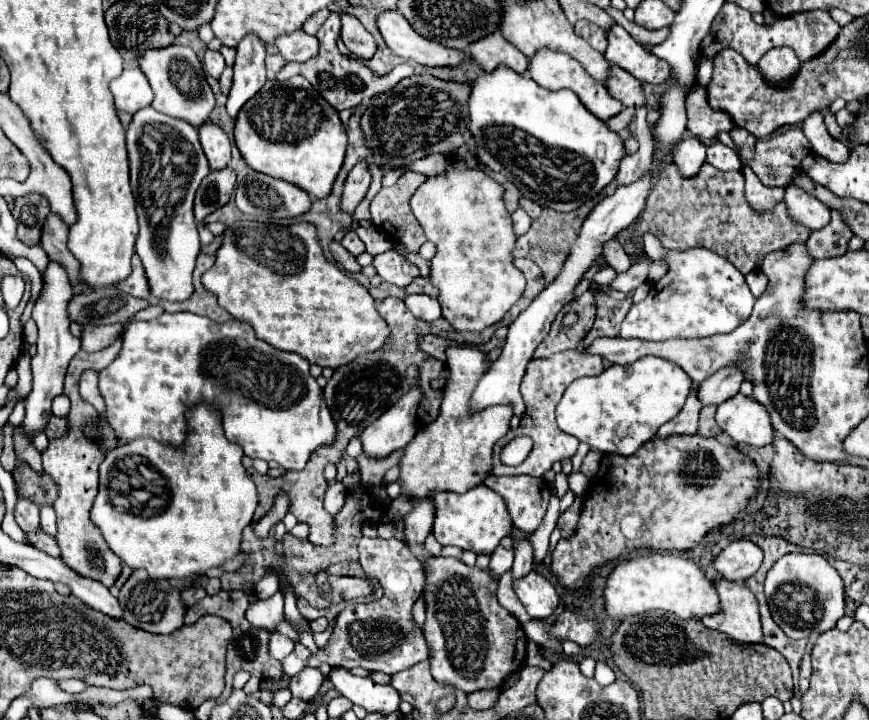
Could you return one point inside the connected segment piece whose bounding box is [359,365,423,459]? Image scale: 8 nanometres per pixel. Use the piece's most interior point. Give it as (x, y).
(395, 428)

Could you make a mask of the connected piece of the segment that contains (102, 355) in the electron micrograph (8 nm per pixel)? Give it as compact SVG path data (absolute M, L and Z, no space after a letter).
M121 333L109 347L105 347L97 353L87 353L81 349L71 359L69 369L67 369L67 377L65 377L65 387L63 387L63 393L71 399L71 413L67 417L71 423L71 431L61 439L49 441L49 447L43 453L43 469L55 481L57 491L59 491L59 495L53 503L53 509L57 513L55 539L61 549L61 559L69 569L73 569L81 577L95 579L95 581L103 583L105 587L111 587L117 581L117 577L121 573L121 559L105 545L101 533L97 533L97 527L89 521L89 511L91 511L91 505L97 497L97 483L99 483L97 469L99 469L105 453L101 453L101 449L95 445L95 441L89 441L89 437L83 435L85 423L95 421L97 411L93 409L93 405L89 405L87 401L81 399L79 379L81 379L81 373L85 371L85 365L93 365L93 371L99 373L115 361L119 351L121 351Z

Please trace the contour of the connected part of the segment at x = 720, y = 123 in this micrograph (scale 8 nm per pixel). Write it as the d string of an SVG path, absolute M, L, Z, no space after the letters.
M699 85L693 87L693 91L687 95L687 129L701 139L715 139L719 133L723 131L731 131L735 129L733 119L723 113L723 111L715 111L711 109L709 101L707 101L707 91Z

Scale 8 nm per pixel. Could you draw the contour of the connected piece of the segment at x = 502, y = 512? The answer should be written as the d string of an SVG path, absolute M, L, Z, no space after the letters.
M477 485L467 493L435 493L437 517L433 525L433 535L441 545L455 545L463 551L473 551L477 555L491 555L499 541L507 537L513 529L513 521L509 517L507 505L501 495L493 493L485 485Z

